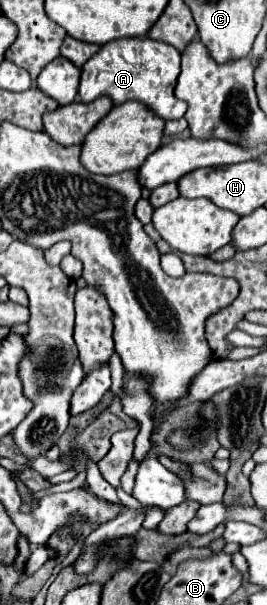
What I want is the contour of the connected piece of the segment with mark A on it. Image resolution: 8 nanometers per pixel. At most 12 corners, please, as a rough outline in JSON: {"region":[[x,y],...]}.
{"region":[[148,36],[104,44],[84,66],[78,98],[138,100],[164,120],[180,52]]}

